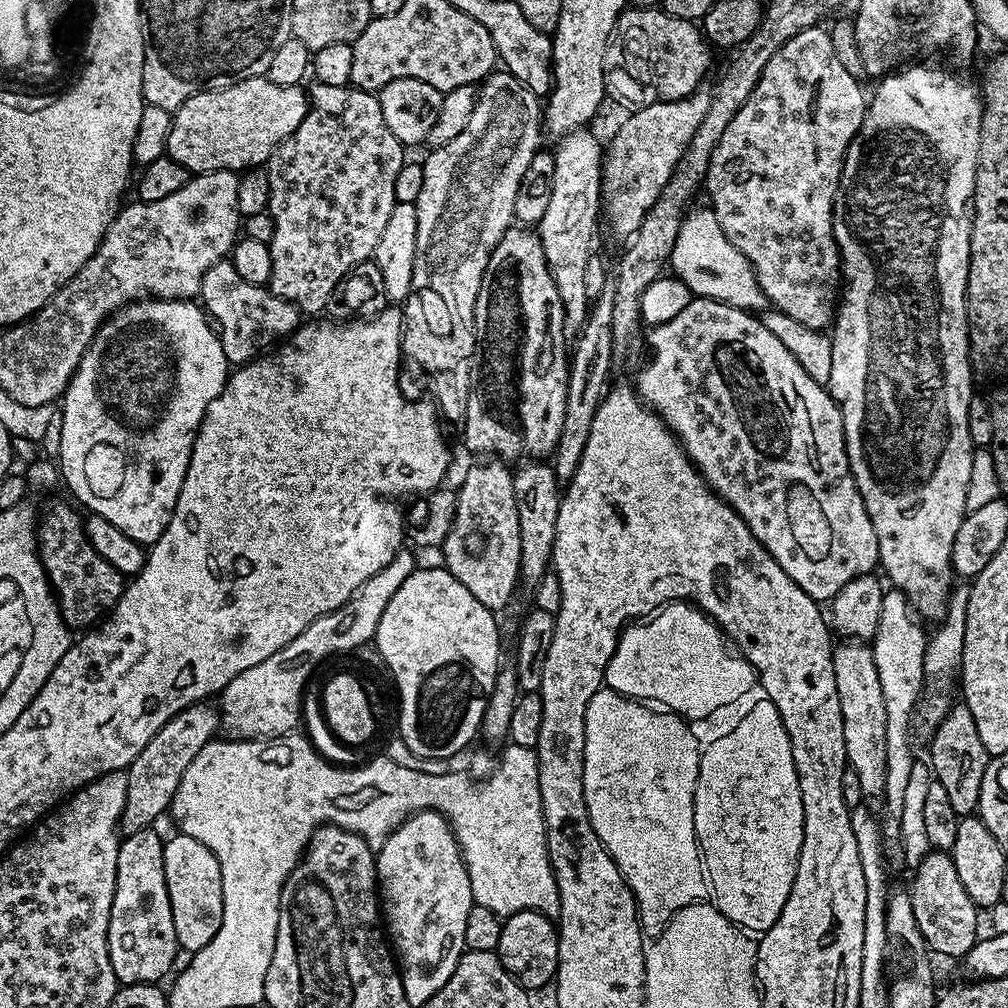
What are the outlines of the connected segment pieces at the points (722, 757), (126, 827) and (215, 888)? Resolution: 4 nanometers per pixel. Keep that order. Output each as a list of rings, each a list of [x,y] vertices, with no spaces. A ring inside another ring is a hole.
[[[769,696],[762,704],[756,706],[756,710],[746,718],[746,722],[740,724],[740,728],[729,727],[725,732],[725,736],[720,736],[717,740],[706,744],[700,754],[698,782],[694,790],[694,834],[696,835],[696,844],[700,848],[700,858],[704,861],[704,878],[708,886],[710,903],[737,928],[749,934],[763,934],[770,930],[770,926],[774,926],[774,922],[778,922],[778,918],[782,914],[782,906],[786,906],[786,898],[790,898],[790,890],[794,886],[796,867],[802,850],[802,834],[804,833],[802,794],[798,786],[798,774],[794,766],[794,754],[790,746],[790,738],[786,734],[786,726]]]
[[[211,703],[191,704],[186,710],[174,714],[146,746],[142,746],[142,754],[134,758],[126,771],[126,806],[122,806],[119,831],[124,836],[138,834],[138,830],[151,828],[160,815],[167,813],[172,806],[172,799],[196,755],[211,742],[218,732],[218,712]]]
[[[183,834],[168,836],[164,841],[164,873],[166,886],[170,894],[170,910],[174,918],[174,934],[176,943],[196,953],[202,950],[218,934],[218,926],[222,926],[222,870],[218,866],[218,858],[202,842]]]

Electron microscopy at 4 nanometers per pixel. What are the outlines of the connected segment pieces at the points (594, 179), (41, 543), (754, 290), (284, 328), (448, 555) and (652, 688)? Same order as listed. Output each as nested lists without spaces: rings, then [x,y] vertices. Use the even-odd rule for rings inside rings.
[[[587,127],[568,133],[554,148],[554,191],[538,235],[545,264],[562,298],[564,319],[569,329],[581,327],[589,313],[590,301],[586,294],[586,266],[593,259],[592,235],[596,232],[596,220],[602,216],[602,140]]]
[[[52,504],[45,512],[39,513],[36,542],[40,567],[44,569],[47,583],[56,594],[60,613],[69,629],[87,629],[112,611],[125,590],[125,577],[114,570],[114,566],[110,566],[110,562],[106,562],[94,546],[90,546],[88,535],[84,532],[84,520],[70,505]]]
[[[704,206],[697,212],[692,210],[685,215],[678,230],[678,238],[674,242],[670,268],[692,292],[693,297],[721,300],[724,304],[745,310],[760,310],[765,307],[764,291],[758,286],[751,262],[732,245],[726,234],[722,234],[722,226],[718,226],[718,218],[713,214],[711,207]]]
[[[228,258],[218,261],[210,266],[210,270],[206,270],[199,299],[218,329],[222,350],[232,366],[247,364],[256,359],[277,342],[291,337],[302,323],[302,313],[296,305],[278,298],[267,287],[243,280]]]
[[[488,458],[485,464],[476,464],[464,480],[472,492],[480,491],[480,496],[488,504],[505,504],[508,508],[464,508],[457,507],[450,532],[442,545],[443,567],[448,569],[482,606],[492,613],[507,606],[512,591],[517,591],[520,578],[521,542],[518,534],[518,502],[514,502],[513,469],[499,459]]]
[[[669,602],[665,604],[663,608],[659,609],[659,611],[657,611],[655,614],[649,615],[643,622],[629,623],[627,627],[621,631],[620,638],[616,642],[614,654],[610,658],[610,662],[604,671],[604,684],[609,688],[613,688],[618,694],[622,694],[623,696],[631,696],[633,700],[638,700],[641,702],[655,702],[657,705],[663,706],[665,709],[675,710],[675,713],[682,718],[688,720],[691,720],[690,718],[704,720],[707,718],[707,716],[709,719],[715,715],[716,706],[718,706],[718,704],[724,704],[726,700],[730,700],[730,698],[738,696],[740,692],[748,690],[748,686],[752,684],[753,678],[755,678],[757,675],[758,674],[753,671],[752,665],[749,664],[747,660],[733,652],[729,641],[726,639],[724,633],[720,631],[720,627],[718,627],[715,620],[709,618],[707,614],[701,610],[701,608],[696,607],[695,604],[690,604],[687,602]]]

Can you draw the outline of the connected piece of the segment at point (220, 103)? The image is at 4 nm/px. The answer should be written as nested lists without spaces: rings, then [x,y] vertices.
[[[267,75],[246,78],[242,82],[234,82],[234,86],[215,88],[209,92],[199,92],[180,108],[172,112],[172,125],[166,155],[174,158],[190,174],[202,172],[235,172],[267,165],[272,152],[282,141],[294,134],[298,126],[302,126],[302,118],[306,118],[310,96],[301,85],[278,86],[278,82],[270,82]]]

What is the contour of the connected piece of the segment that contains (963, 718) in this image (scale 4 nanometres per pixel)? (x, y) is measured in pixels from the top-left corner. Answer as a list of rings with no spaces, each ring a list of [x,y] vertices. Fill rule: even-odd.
[[[963,702],[951,705],[936,727],[936,733],[930,737],[932,744],[932,760],[930,767],[933,777],[942,782],[951,805],[957,816],[971,816],[978,809],[978,794],[982,790],[982,774],[986,774],[986,766],[990,757],[986,746],[982,746],[982,738],[978,738],[978,726],[974,726],[974,714]]]

